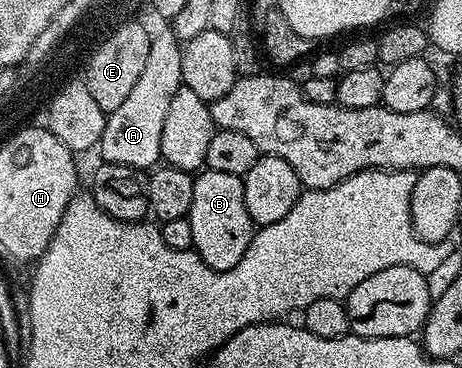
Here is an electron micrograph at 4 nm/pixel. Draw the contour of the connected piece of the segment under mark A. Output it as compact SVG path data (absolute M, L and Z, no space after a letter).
M171 29L155 32L152 35L150 53L142 74L130 89L126 101L118 109L107 112L104 121L104 132L98 144L100 159L106 163L130 165L141 169L152 169L161 162L162 125L166 125L166 112L170 110L170 101L174 93L182 86L182 65L180 60L181 42Z

